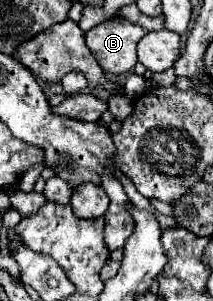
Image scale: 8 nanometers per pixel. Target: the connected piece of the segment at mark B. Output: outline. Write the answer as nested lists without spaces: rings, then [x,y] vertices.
[[[114,17],[86,31],[84,37],[98,65],[106,73],[120,75],[124,71],[132,71],[132,67],[136,65],[136,45],[144,37],[144,33],[144,27],[124,17]]]

